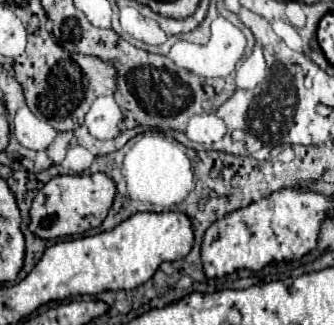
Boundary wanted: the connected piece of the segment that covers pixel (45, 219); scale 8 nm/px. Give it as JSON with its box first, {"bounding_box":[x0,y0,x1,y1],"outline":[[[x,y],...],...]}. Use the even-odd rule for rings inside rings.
{"bounding_box":[29,173,115,239],"outline":[[[105,173],[93,175],[61,175],[45,183],[33,199],[29,211],[29,231],[39,239],[57,239],[69,235],[83,235],[95,229],[107,217],[115,197],[115,185]]]}

